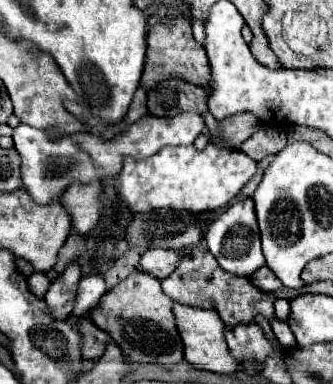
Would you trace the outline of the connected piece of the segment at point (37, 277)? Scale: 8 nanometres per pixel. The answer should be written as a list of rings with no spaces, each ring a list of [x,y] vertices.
[[[32,274],[26,282],[28,282],[30,292],[32,292],[36,298],[44,298],[44,294],[46,294],[46,290],[48,290],[48,286],[50,286],[50,280],[48,280],[46,274]]]

